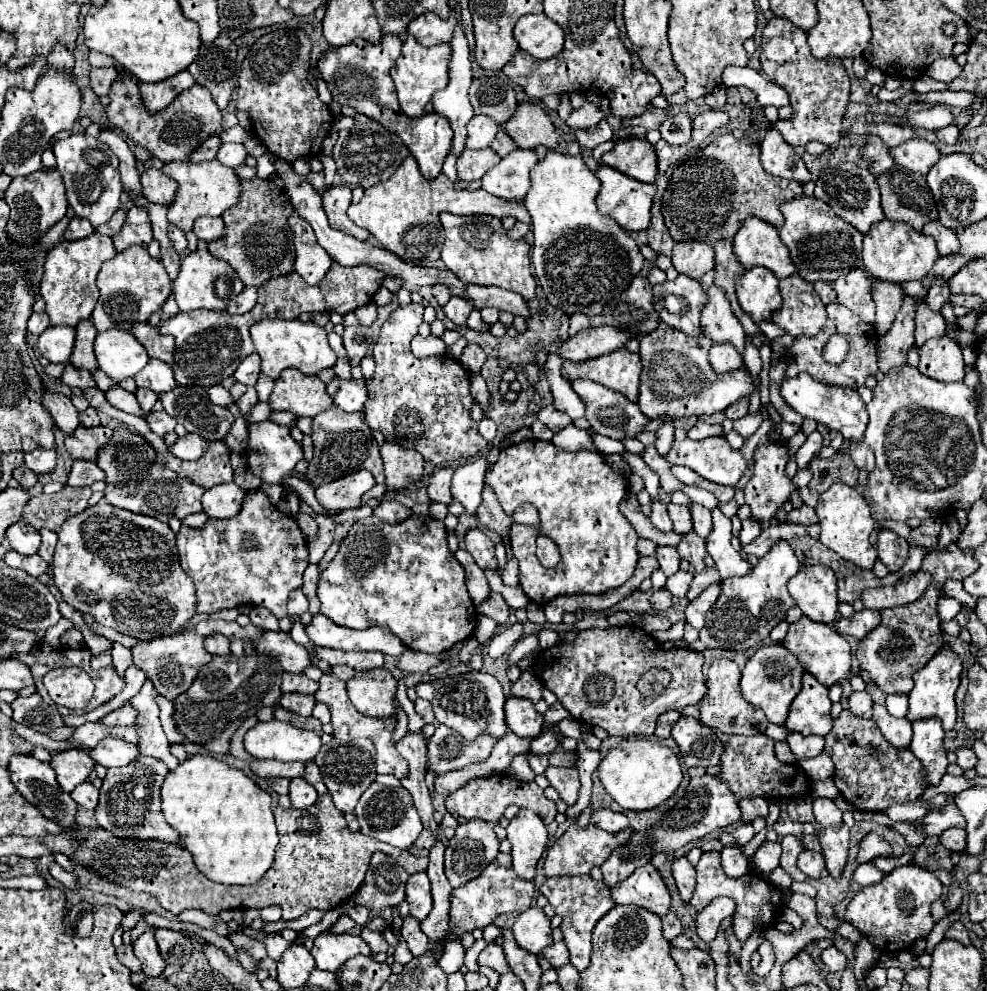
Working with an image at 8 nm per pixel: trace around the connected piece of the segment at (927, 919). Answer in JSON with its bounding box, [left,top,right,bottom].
[844,864,942,954]

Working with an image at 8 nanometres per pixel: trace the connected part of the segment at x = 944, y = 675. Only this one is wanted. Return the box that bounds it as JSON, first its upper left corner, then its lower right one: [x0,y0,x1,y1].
[906,646,962,730]

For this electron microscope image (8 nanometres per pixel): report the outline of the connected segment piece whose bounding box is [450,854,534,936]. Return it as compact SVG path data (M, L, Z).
M498 854L498 858L478 876L476 880L460 886L452 892L452 910L450 910L450 932L462 936L464 932L472 932L474 928L484 928L494 922L496 916L514 910L530 908L534 898L534 884L530 880L518 878L512 870L510 854Z

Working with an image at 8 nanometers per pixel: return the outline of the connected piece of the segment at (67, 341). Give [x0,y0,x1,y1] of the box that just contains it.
[38,326,76,364]

